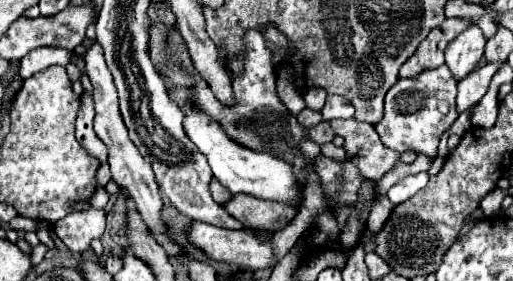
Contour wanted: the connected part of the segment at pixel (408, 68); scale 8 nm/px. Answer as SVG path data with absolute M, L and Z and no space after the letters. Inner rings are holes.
M447 18L441 26L437 26L437 30L431 30L429 36L419 44L415 54L401 66L399 76L413 78L421 70L441 66L445 46L455 38L455 34L461 34L461 30L465 30L465 26L469 26L469 24L471 22L461 20L461 18Z

